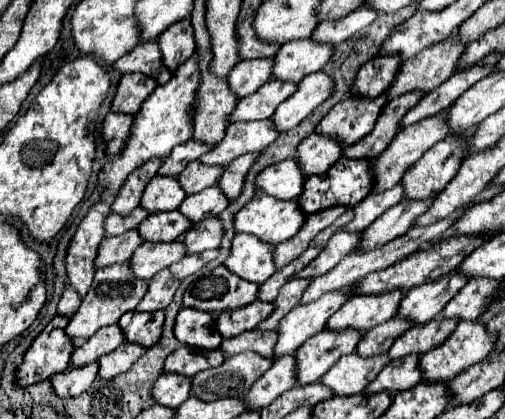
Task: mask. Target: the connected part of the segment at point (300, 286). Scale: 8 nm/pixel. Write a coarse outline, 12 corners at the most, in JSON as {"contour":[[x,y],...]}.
{"contour":[[290,279],[274,301],[272,315],[258,329],[276,329],[300,305],[310,279]]}

